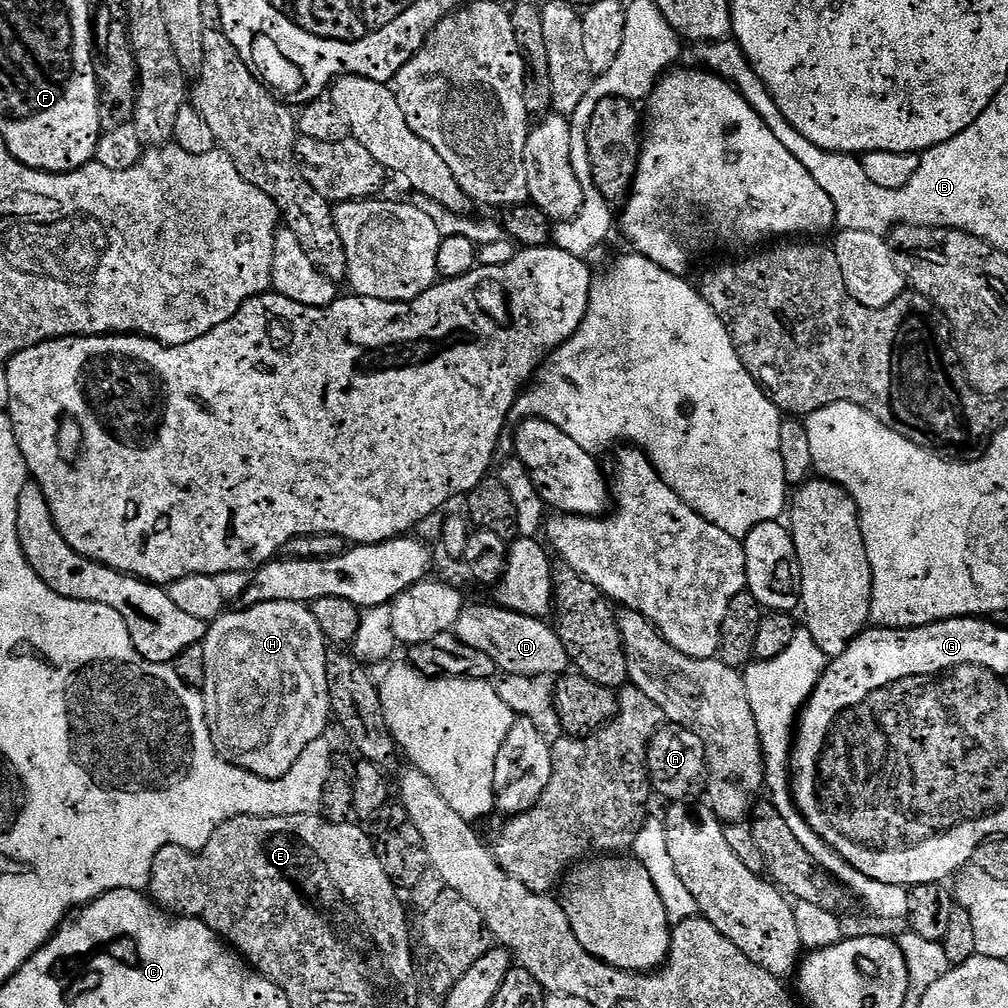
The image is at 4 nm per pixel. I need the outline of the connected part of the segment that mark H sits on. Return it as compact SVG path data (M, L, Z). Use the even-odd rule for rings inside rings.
M266 602L265 604L255 604L253 608L241 607L239 611L225 611L224 615L218 617L217 620L211 621L208 633L204 635L202 641L206 654L206 678L202 685L206 722L210 726L210 738L218 750L218 754L227 764L233 764L235 768L261 776L263 780L277 780L290 774L290 770L296 765L298 758L302 758L302 754L306 750L306 746L310 746L310 742L314 742L329 731L327 729L328 720L330 724L333 719L332 703L326 682L326 658L330 645L324 639L322 630L318 630L318 622L314 622L314 614L309 605L294 602Z

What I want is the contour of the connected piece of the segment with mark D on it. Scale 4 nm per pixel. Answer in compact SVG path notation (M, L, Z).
M495 602L469 603L462 610L454 631L459 640L466 642L466 646L474 646L474 650L482 650L482 654L494 658L501 673L509 676L556 678L569 671L570 661L566 654L566 646L562 646L555 627L551 623L544 623L548 622L534 616L512 612Z

